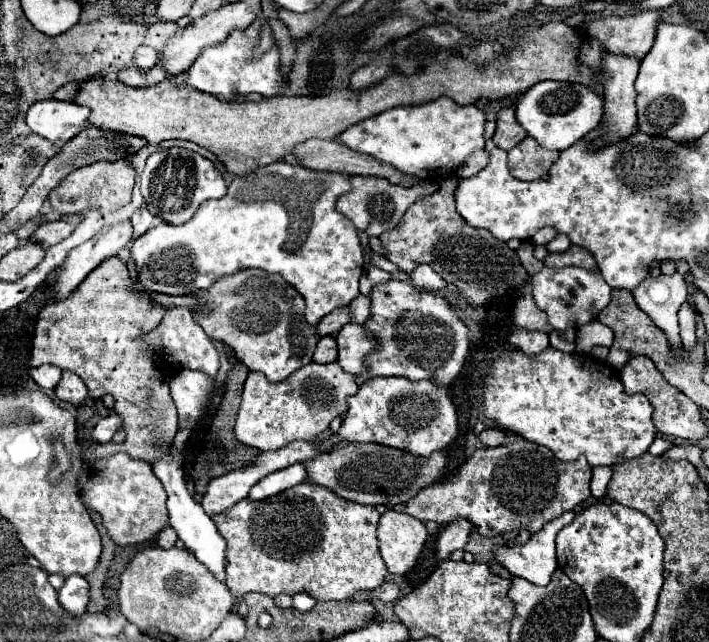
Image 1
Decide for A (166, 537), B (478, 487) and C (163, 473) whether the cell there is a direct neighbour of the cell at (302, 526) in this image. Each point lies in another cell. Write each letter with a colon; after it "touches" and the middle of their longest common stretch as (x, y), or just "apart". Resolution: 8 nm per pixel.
A: apart
B: apart
C: touches (225, 544)

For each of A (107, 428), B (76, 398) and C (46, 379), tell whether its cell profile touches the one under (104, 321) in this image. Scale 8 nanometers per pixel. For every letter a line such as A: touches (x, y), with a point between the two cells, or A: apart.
A: touches (119, 416)
B: touches (74, 373)
C: touches (47, 363)

